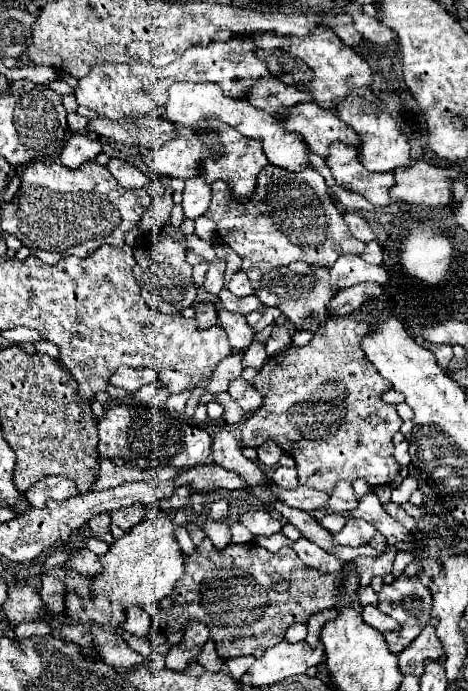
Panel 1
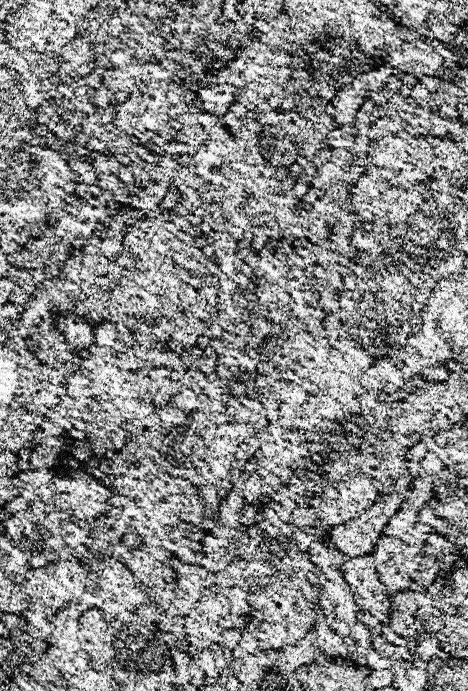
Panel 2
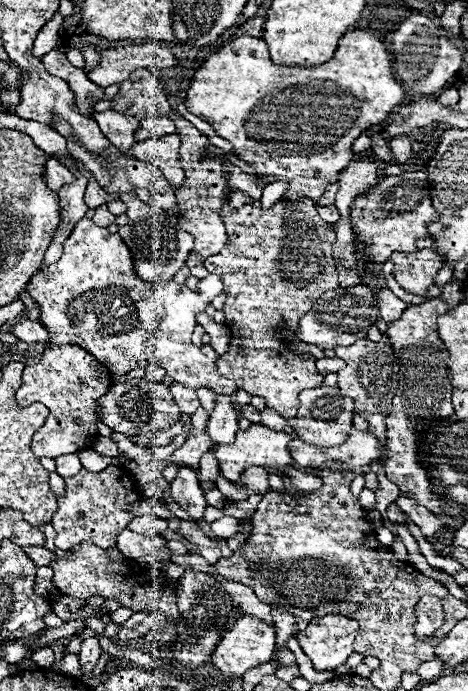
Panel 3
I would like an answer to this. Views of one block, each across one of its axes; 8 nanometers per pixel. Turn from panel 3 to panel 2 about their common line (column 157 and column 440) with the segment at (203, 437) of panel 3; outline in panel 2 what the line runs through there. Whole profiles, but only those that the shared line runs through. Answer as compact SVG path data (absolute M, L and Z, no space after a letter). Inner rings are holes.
M428 452L428 454L422 458L422 466L424 466L428 472L438 472L440 468L444 468L444 462L442 462L434 452Z

